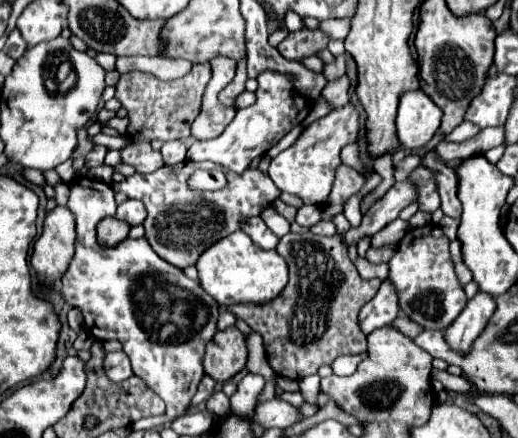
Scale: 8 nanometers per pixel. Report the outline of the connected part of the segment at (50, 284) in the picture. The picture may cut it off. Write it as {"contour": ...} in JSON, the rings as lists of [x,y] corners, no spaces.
{"contour":[[[57,207],[45,219],[43,233],[37,239],[31,255],[31,265],[37,271],[39,283],[47,289],[55,287],[55,281],[63,277],[75,255],[75,231],[73,215],[67,207]]]}

